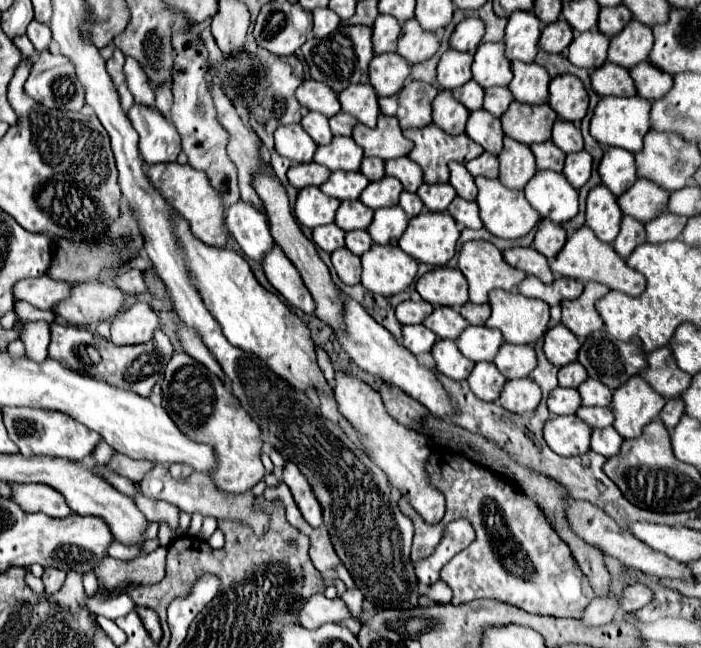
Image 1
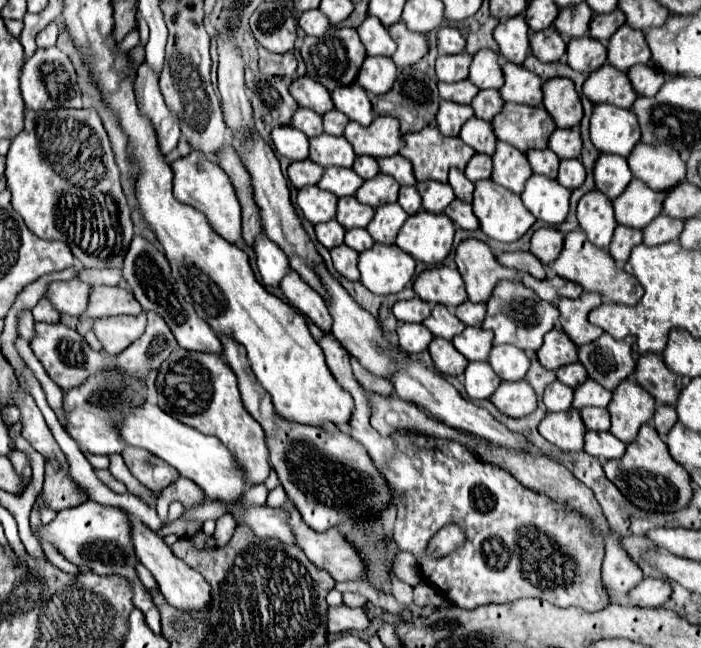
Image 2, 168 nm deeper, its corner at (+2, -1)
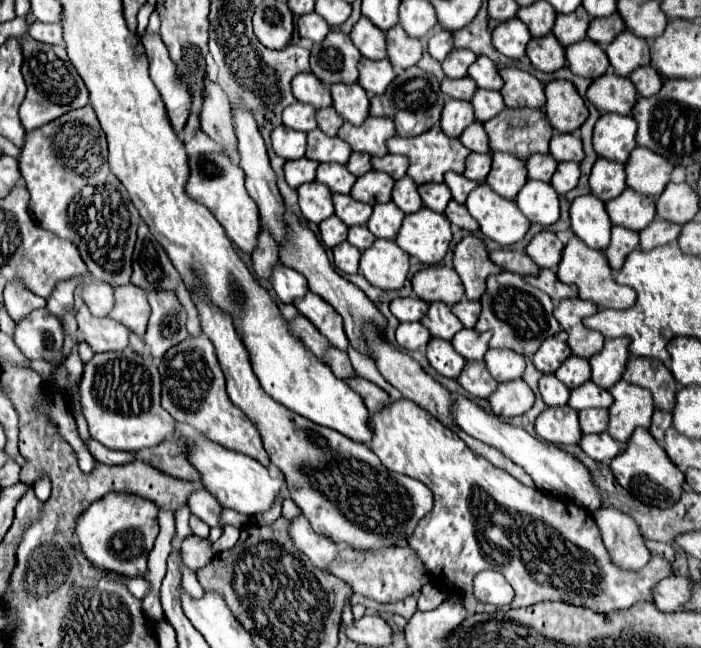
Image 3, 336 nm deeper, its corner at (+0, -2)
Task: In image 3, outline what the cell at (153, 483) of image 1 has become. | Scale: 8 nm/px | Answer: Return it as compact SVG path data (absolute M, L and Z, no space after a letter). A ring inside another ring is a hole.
M302 513L290 519L288 535L292 537L296 549L308 555L308 559L320 569L326 569L328 563L338 555L338 545L334 541L328 541L328 537L318 535Z

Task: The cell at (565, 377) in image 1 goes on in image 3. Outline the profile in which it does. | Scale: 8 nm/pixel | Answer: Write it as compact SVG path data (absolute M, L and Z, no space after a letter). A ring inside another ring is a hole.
M570 355L570 357L558 367L558 371L556 371L554 375L556 375L568 389L580 387L582 383L586 383L586 381L590 379L590 365L588 365L588 359Z

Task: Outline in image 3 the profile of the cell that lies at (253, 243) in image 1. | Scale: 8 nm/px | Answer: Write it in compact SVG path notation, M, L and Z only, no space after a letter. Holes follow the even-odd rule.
M280 261L272 267L270 281L282 303L294 303L294 299L302 297L308 291L306 279L300 273L296 273L294 269L282 265Z

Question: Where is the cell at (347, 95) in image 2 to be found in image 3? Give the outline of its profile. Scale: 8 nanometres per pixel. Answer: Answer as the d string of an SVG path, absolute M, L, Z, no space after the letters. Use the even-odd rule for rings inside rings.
M336 83L330 87L330 91L334 99L334 109L352 125L362 125L370 117L368 95L358 83Z

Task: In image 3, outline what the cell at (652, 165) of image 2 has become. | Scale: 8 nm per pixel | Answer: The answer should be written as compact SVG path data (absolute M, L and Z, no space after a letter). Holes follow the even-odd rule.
M636 147L626 163L626 185L644 195L660 195L670 183L674 165L668 165L664 157L650 149Z

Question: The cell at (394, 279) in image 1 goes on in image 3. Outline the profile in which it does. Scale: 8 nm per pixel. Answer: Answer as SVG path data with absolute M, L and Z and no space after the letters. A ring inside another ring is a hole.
M378 239L362 253L360 273L378 289L402 289L410 269L410 255L390 239Z

